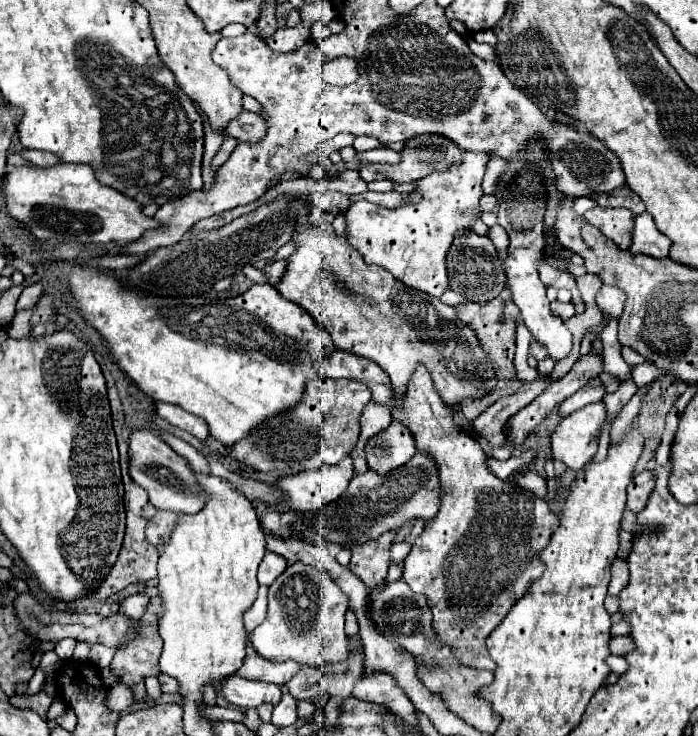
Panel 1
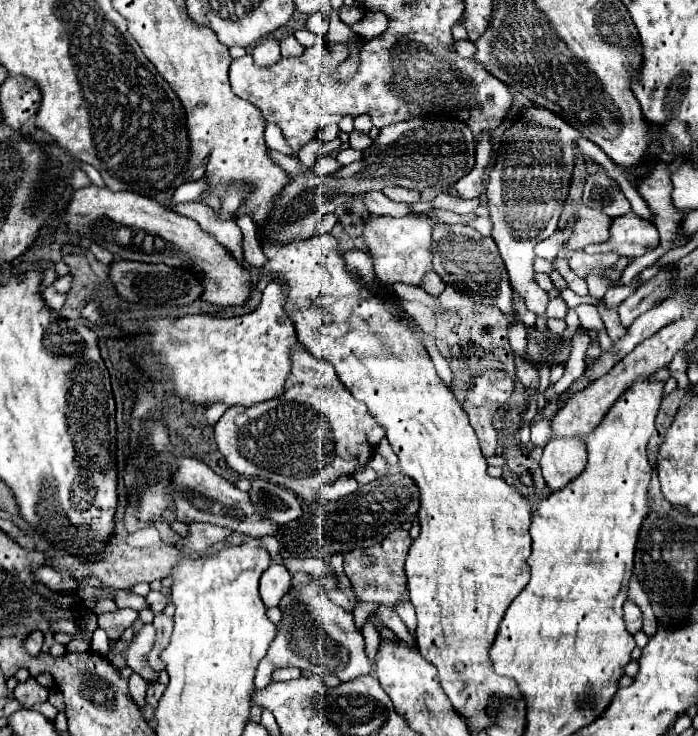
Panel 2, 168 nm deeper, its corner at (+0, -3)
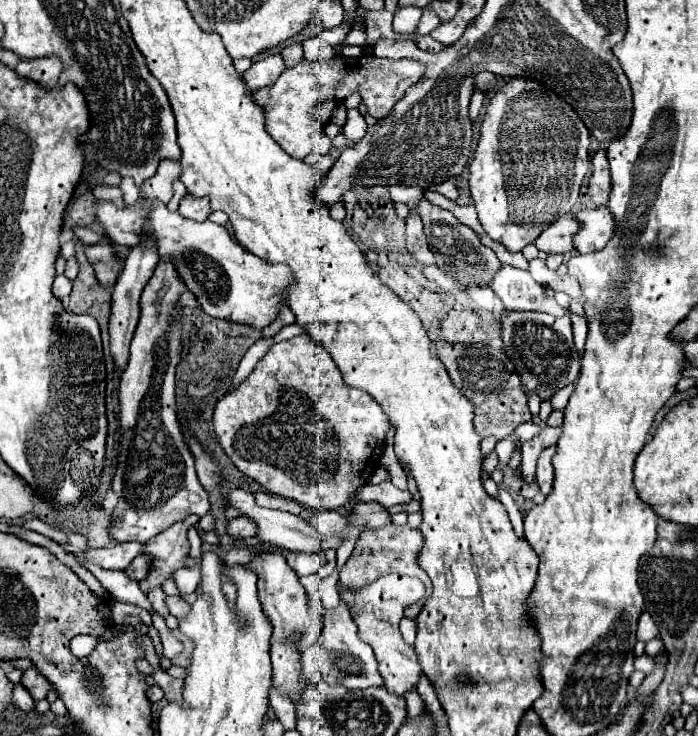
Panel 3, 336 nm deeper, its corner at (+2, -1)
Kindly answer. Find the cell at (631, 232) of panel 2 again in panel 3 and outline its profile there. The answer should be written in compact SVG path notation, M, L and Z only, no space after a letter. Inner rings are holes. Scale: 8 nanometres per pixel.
M600 208L580 210L574 216L578 222L582 222L582 230L580 234L576 234L576 242L574 242L576 250L582 254L602 250L616 234L616 220L608 208L606 210L600 210Z

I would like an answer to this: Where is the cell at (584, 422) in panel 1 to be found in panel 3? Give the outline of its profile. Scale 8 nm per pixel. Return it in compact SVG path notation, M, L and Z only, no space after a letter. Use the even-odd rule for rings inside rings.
M548 446L542 450L538 458L538 468L536 468L536 482L544 494L552 490L554 482L554 468L552 468L552 456L554 456L554 446Z

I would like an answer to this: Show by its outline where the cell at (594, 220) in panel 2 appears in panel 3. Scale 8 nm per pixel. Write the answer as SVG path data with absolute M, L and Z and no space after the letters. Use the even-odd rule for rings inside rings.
M572 216L558 218L540 238L536 238L536 248L546 254L568 254L574 250L574 236L580 232L580 222Z

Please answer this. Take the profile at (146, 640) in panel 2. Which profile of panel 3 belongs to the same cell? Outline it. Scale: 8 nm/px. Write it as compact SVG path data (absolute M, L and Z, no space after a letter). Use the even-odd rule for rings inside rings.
M160 668L154 670L152 678L154 678L154 682L164 690L166 700L172 700L172 698L178 698L178 696L180 696L180 686L182 686L180 680L170 678L170 676L168 676L164 670L160 670Z

